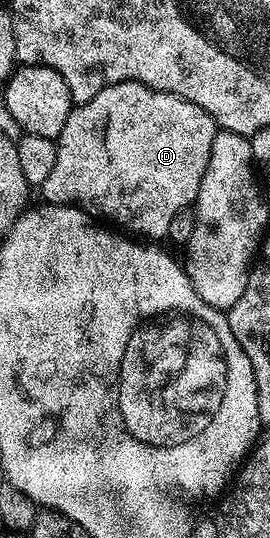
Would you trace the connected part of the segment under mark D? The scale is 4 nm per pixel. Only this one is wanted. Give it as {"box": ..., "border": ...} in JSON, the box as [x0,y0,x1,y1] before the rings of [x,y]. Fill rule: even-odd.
{"box":[40,81,216,239],"border":[[[125,81],[112,87],[104,87],[104,91],[92,95],[92,99],[88,99],[88,103],[74,105],[71,108],[68,123],[64,123],[64,131],[60,131],[60,135],[56,139],[58,143],[56,164],[52,167],[52,172],[48,174],[48,179],[44,179],[44,183],[40,186],[41,200],[48,205],[74,205],[90,214],[91,218],[101,219],[103,222],[111,221],[111,223],[106,223],[138,239],[158,239],[154,237],[166,239],[168,238],[168,227],[176,216],[176,211],[191,208],[198,198],[200,179],[204,179],[204,171],[208,167],[208,155],[212,155],[212,139],[215,132],[216,126],[214,120],[208,115],[208,111],[196,107],[196,103],[192,103],[188,99],[177,97],[175,93],[165,93],[147,85],[140,85],[137,81]]]}

